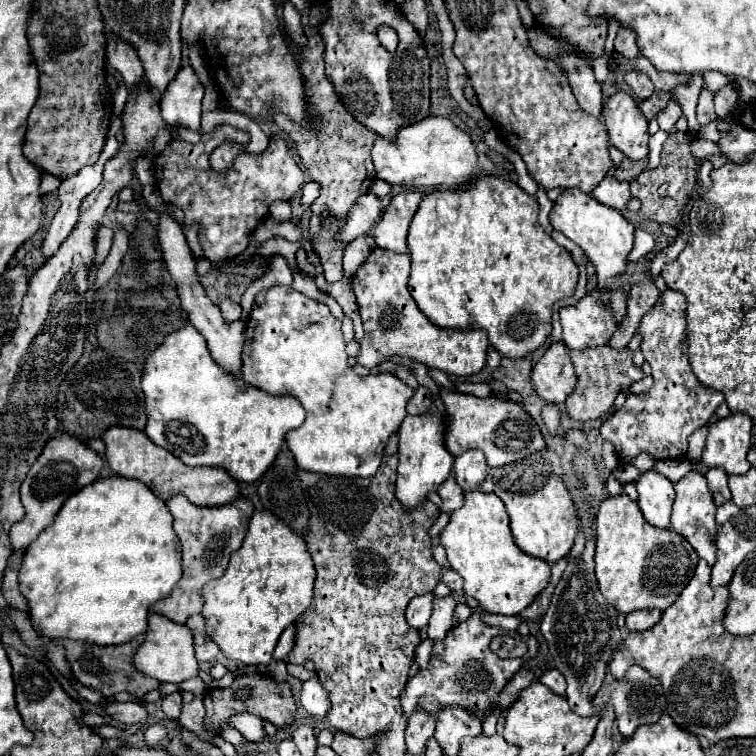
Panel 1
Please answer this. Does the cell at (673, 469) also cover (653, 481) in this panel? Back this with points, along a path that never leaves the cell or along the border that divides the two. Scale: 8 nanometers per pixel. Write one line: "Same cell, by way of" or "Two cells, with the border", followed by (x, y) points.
Two cells, with the border (651, 469), (655, 470), (656, 472), (659, 472), (660, 474), (663, 474), (664, 476), (667, 476), (667, 478), (669, 478), (674, 484)

